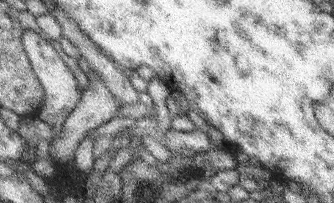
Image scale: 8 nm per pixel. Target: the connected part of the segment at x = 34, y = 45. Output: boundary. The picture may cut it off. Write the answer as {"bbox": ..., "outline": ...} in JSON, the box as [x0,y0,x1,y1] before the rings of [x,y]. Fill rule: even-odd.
{"bbox":[22,31,85,141],"outline":[[[26,31],[22,38],[23,46],[25,46],[27,56],[30,58],[30,63],[33,66],[35,75],[38,76],[42,83],[43,91],[45,91],[45,100],[41,106],[41,110],[37,117],[46,122],[53,132],[52,140],[55,141],[59,137],[59,133],[63,131],[63,125],[70,116],[70,112],[75,110],[75,107],[81,101],[81,97],[85,90],[81,89],[77,78],[74,76],[73,70],[61,56],[59,52],[39,36],[38,31]]]}

